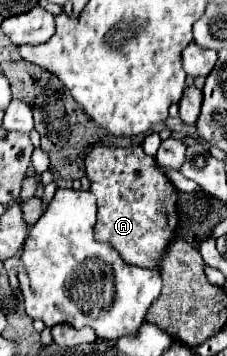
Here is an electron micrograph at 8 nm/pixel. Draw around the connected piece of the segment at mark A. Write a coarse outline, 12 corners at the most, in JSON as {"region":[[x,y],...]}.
{"region":[[94,146],[94,238],[160,270],[178,192],[142,146]]}

